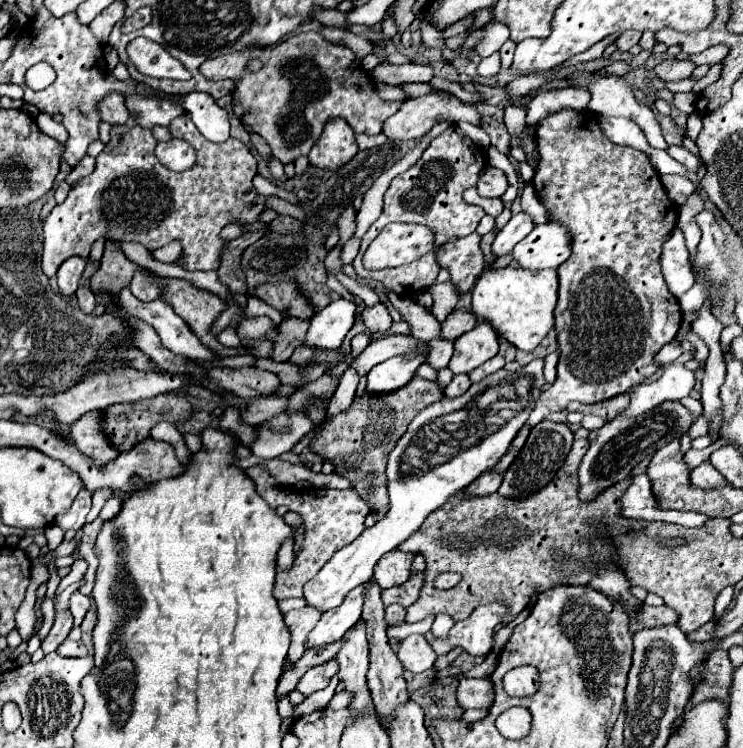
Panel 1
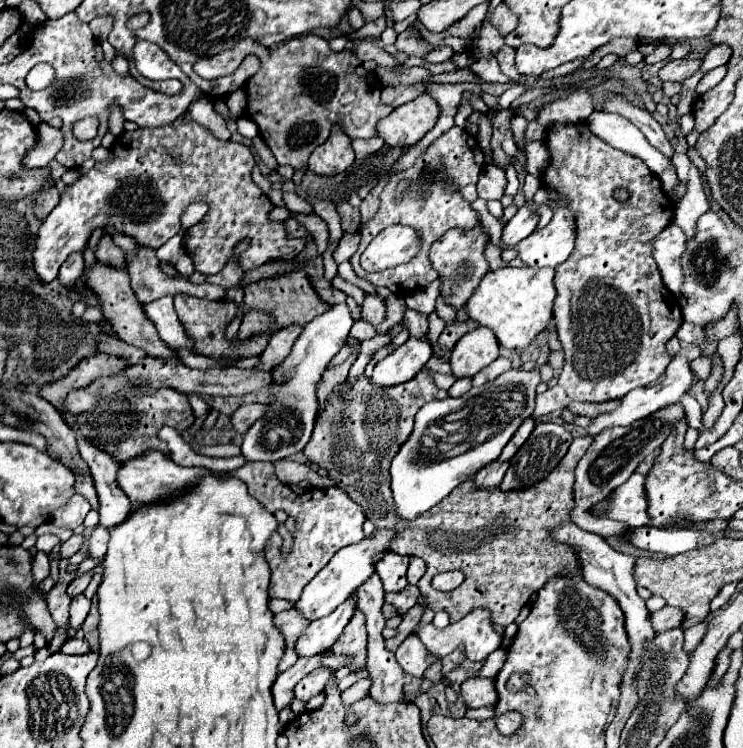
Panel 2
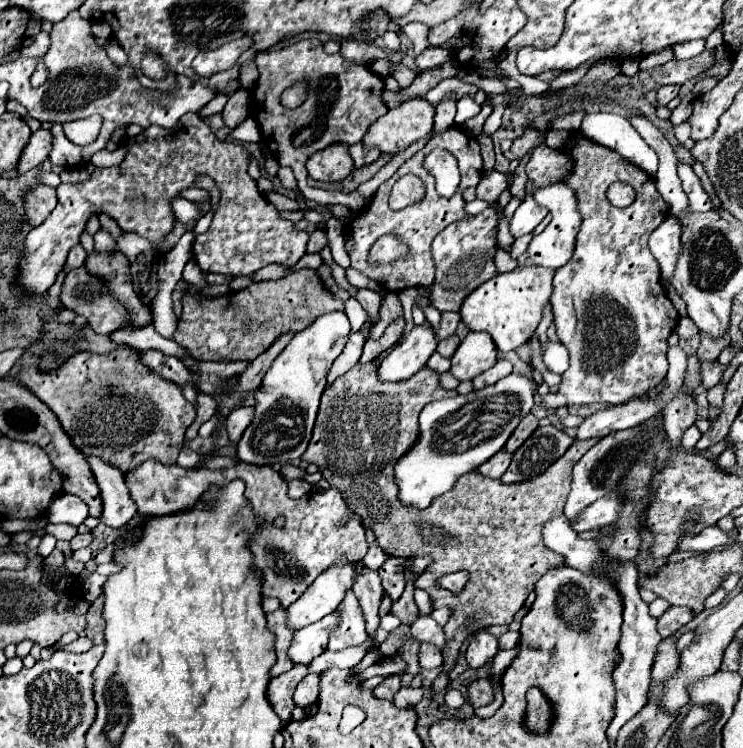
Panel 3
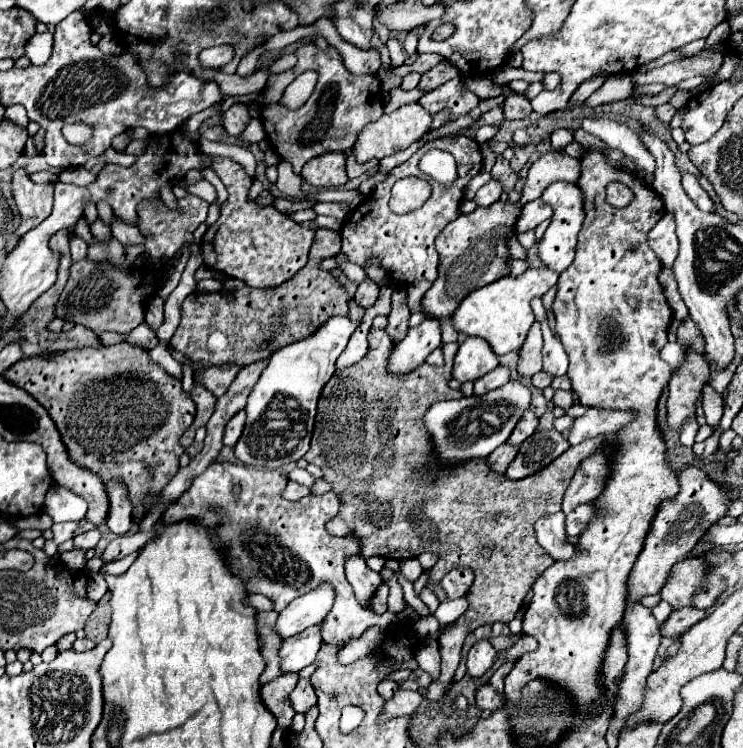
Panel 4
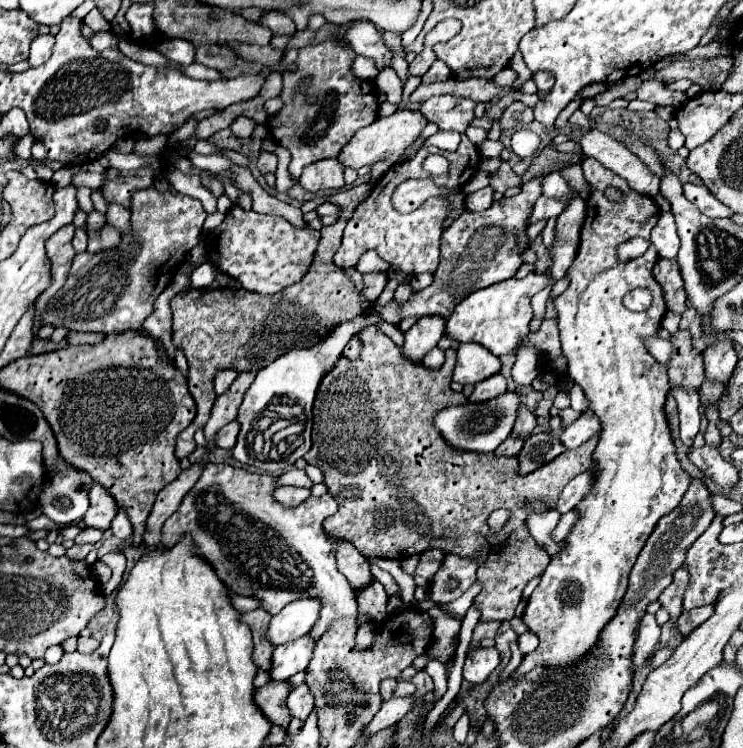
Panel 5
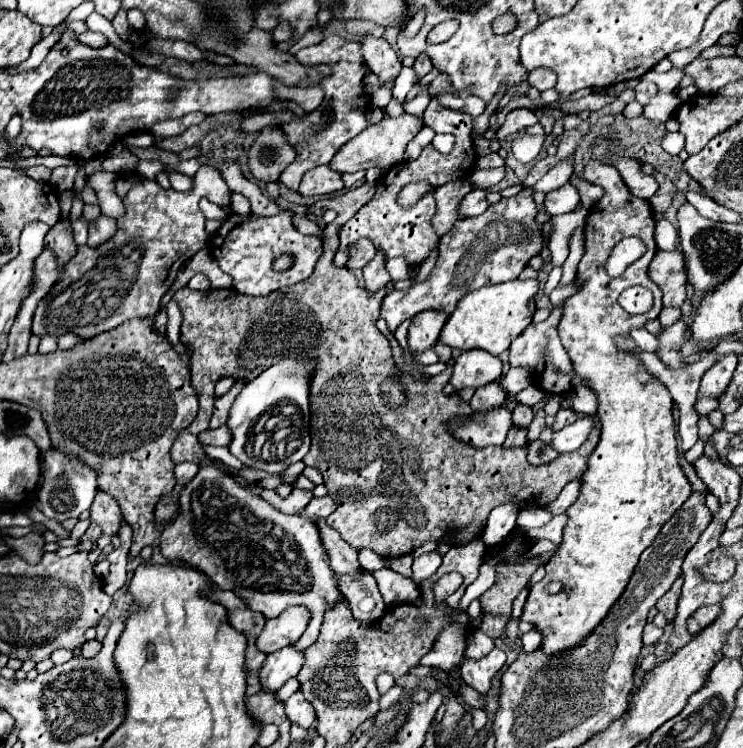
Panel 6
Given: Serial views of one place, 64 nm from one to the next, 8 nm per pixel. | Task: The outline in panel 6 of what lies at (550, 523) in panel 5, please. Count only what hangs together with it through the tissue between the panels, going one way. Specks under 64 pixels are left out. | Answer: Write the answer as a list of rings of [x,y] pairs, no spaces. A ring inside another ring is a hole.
[[[532,508],[532,510],[522,510],[518,514],[518,526],[520,528],[542,528],[552,520],[552,512],[544,510],[544,508]]]

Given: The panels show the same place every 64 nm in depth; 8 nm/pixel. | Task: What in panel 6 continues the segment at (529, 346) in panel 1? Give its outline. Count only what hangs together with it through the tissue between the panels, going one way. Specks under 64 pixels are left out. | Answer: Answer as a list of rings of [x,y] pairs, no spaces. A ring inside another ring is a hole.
[[[510,280],[498,286],[486,286],[476,292],[470,292],[450,314],[440,334],[440,342],[460,350],[482,348],[492,356],[500,356],[510,348],[512,340],[520,336],[520,332],[524,332],[524,328],[532,322],[532,314],[536,312],[534,298],[538,290],[538,280]]]

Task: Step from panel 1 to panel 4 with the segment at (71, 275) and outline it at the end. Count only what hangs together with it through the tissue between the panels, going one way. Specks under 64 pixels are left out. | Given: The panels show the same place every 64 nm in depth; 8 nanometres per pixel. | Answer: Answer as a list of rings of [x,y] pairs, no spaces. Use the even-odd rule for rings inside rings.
[[[78,236],[76,238],[72,238],[70,240],[70,252],[72,252],[72,262],[76,262],[76,260],[84,260],[86,258],[86,242],[84,240],[80,240]]]

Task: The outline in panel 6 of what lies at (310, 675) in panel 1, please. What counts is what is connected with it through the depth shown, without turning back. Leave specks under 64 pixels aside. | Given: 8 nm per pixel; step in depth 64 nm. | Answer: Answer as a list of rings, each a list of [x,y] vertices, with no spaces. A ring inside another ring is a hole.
[[[298,690],[294,692],[286,702],[286,716],[290,718],[290,722],[296,722],[300,724],[302,728],[308,728],[314,724],[316,716],[314,716],[314,708],[312,704],[308,704],[308,700],[304,700],[304,694]]]

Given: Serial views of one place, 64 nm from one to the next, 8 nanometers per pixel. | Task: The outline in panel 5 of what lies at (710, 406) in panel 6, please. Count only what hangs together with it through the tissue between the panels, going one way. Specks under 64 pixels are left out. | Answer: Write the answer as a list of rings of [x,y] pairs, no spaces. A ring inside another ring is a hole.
[[[708,382],[700,388],[700,398],[702,398],[702,404],[706,402],[716,402],[722,394],[724,394],[724,388],[726,384],[716,384],[716,382]]]

